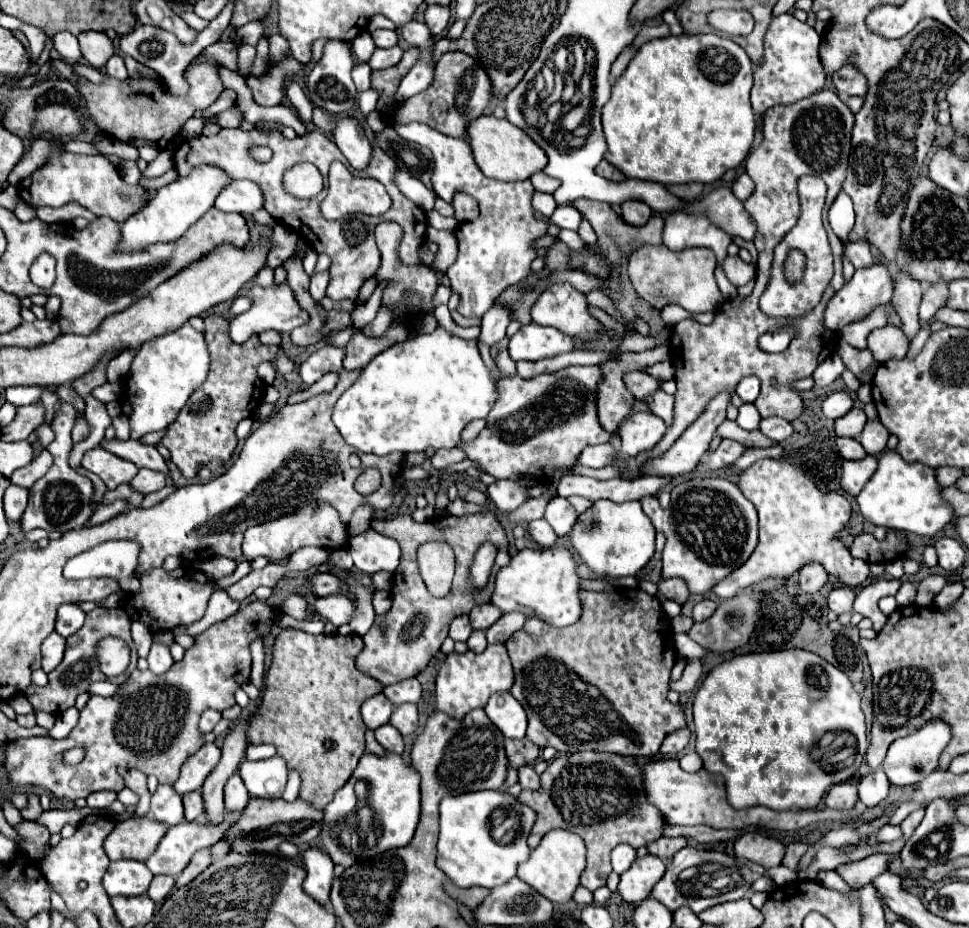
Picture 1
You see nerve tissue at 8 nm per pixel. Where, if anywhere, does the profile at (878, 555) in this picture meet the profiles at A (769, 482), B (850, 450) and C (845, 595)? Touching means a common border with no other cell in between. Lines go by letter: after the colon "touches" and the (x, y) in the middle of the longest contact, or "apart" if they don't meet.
A: touches (857, 557)
B: apart
C: apart

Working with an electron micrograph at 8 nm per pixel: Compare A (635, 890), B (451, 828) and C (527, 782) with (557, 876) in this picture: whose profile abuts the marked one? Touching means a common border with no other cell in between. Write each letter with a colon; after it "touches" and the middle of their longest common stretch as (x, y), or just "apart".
A: apart
B: touches (522, 862)
C: apart

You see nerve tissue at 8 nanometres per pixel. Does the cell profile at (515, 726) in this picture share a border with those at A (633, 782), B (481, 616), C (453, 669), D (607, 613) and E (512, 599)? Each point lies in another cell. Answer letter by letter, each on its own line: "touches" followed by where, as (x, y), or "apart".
A: apart
B: apart
C: touches (493, 694)
D: touches (523, 710)
E: apart

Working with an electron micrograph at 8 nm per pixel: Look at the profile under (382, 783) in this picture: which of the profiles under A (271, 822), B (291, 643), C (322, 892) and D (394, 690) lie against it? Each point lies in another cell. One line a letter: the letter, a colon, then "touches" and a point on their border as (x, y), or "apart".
A: touches (320, 825)
B: touches (345, 783)
C: touches (326, 853)
D: apart

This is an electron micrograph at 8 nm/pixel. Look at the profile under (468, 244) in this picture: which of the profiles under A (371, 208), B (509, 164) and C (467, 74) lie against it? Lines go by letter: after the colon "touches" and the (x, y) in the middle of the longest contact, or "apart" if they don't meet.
A: apart
B: touches (481, 170)
C: touches (430, 127)

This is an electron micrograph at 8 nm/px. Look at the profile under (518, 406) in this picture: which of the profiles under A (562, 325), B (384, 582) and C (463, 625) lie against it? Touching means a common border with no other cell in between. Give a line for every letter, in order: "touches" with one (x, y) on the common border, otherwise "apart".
A: apart
B: apart
C: apart

